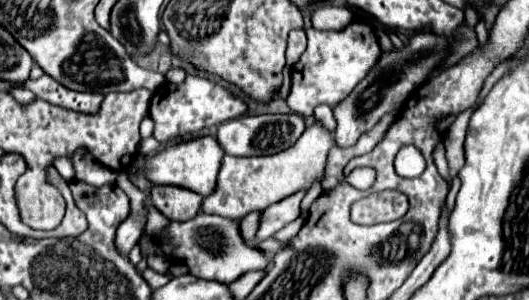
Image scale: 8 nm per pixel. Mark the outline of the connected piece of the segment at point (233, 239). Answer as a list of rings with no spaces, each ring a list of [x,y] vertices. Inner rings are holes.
[[[198,212],[188,222],[170,222],[164,236],[158,238],[162,244],[172,246],[172,260],[182,262],[188,266],[188,272],[202,280],[214,280],[220,284],[232,284],[246,272],[254,270],[268,270],[272,264],[266,254],[256,248],[254,244],[248,244],[244,236],[240,236],[240,224],[236,220],[228,220],[214,214]]]

